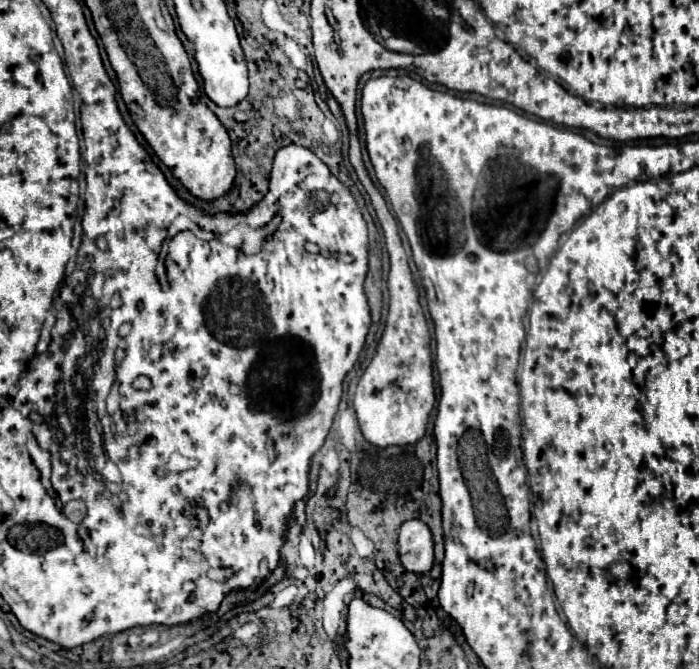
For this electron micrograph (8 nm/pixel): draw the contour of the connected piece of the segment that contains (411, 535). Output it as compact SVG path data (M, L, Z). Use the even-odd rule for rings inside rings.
M413 518L401 524L399 530L401 564L415 574L425 574L433 566L433 538L427 524Z

